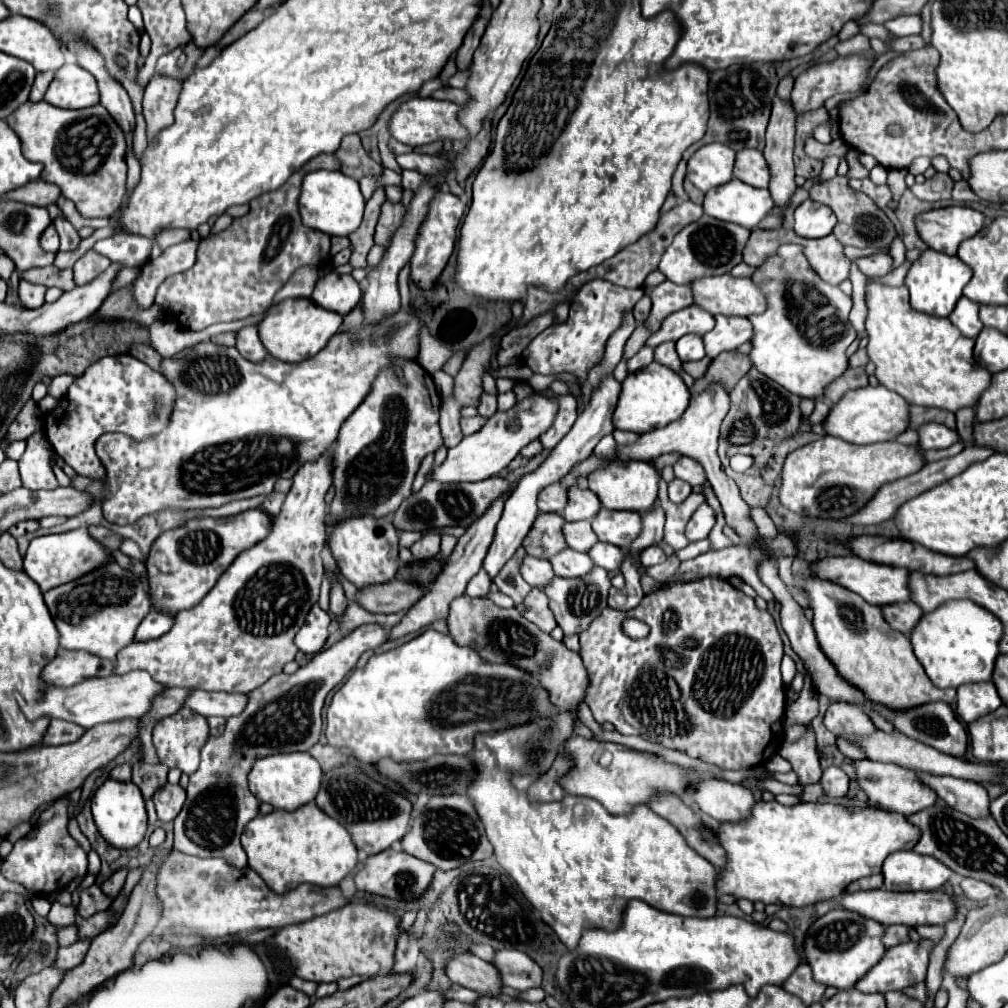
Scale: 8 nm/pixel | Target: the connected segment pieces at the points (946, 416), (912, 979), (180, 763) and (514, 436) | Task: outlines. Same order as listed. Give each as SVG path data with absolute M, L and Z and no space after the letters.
M925 406L909 408L909 428L917 430L919 426L923 426L927 422L939 422L939 424L945 424L947 428L955 430L955 414L953 412L945 412L939 408L925 408Z
M931 940L923 942L907 942L893 946L885 952L885 956L861 978L855 988L859 992L889 992L903 990L917 982L925 980L929 954L933 950Z
M181 708L177 714L163 718L153 728L153 746L157 748L157 756L161 764L169 768L179 768L185 774L193 774L199 766L199 750L203 748L203 742L209 738L209 724L207 718L201 714L193 714L193 710Z
M539 392L523 398L507 412L497 410L479 432L465 436L457 446L449 448L447 460L433 470L433 478L439 482L479 482L499 474L521 452L521 448L525 448L529 442L537 440L551 428L557 412L557 398L549 398Z

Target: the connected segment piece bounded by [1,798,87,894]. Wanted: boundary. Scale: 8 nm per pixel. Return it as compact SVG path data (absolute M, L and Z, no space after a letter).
M67 798L55 800L51 808L41 812L35 828L25 838L15 842L11 854L3 860L3 866L1 866L1 874L7 880L21 884L35 894L53 894L53 892L65 890L73 878L85 876L87 852L67 832L67 820L69 820L67 808L69 808Z

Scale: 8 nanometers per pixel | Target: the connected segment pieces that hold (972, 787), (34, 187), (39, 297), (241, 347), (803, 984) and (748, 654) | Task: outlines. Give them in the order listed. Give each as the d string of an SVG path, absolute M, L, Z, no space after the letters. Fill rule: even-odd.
M917 772L917 774L927 786L935 788L939 798L943 798L951 808L967 816L975 816L975 818L989 816L989 796L981 784L957 780L951 776L937 778L937 776L929 776L923 772Z
M35 180L35 182L29 182L29 184L9 192L9 194L5 194L3 198L33 204L33 206L49 206L49 204L55 204L59 196L61 196L61 190L55 184Z
M27 280L19 282L19 298L21 298L25 308L43 306L45 292L47 292L47 286L39 286L39 284L33 284L33 282L27 282Z
M243 326L241 330L237 330L237 350L243 358L249 358L253 362L261 362L267 352L257 336L257 326Z
M803 962L803 964L789 976L789 980L783 984L783 988L785 988L789 994L799 996L805 1006L811 1006L811 1004L815 1004L815 1002L821 1002L823 992L825 992L827 986L823 986L821 982L815 982L809 964Z
M707 576L707 578L697 578L697 580L689 580L689 582L671 582L667 586L661 586L659 590L643 596L643 600L639 602L637 608L633 610L613 610L613 608L605 608L599 618L595 618L595 622L591 622L591 626L587 630L583 630L579 634L581 638L581 658L583 664L587 668L587 676L589 676L589 686L585 690L585 702L589 704L589 708L593 710L593 716L599 724L603 722L611 722L621 734L635 734L635 736L643 736L651 742L659 742L665 748L673 748L679 752L685 752L691 758L699 758L703 762L715 764L723 770L739 770L739 768L755 768L761 766L767 758L771 758L781 742L783 742L783 724L781 724L781 716L785 712L785 684L781 680L781 658L783 658L783 640L777 632L775 620L767 610L759 610L755 606L755 600L745 596L741 590L737 590L735 586L731 586L729 580L723 578L715 578L715 576ZM627 618L637 618L641 622L645 622L651 632L643 638L643 640L631 640L629 636L625 636L621 630L623 622Z

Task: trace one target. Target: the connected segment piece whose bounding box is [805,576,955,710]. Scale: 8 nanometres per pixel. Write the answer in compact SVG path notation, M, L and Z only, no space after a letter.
M815 576L807 578L805 590L809 594L809 606L815 614L813 628L823 654L831 660L831 664L835 664L839 676L859 688L867 700L883 704L891 710L909 710L911 706L927 702L951 704L955 700L953 688L941 690L929 682L925 670L913 654L909 638L897 630L891 630L879 606L867 604L859 594Z

